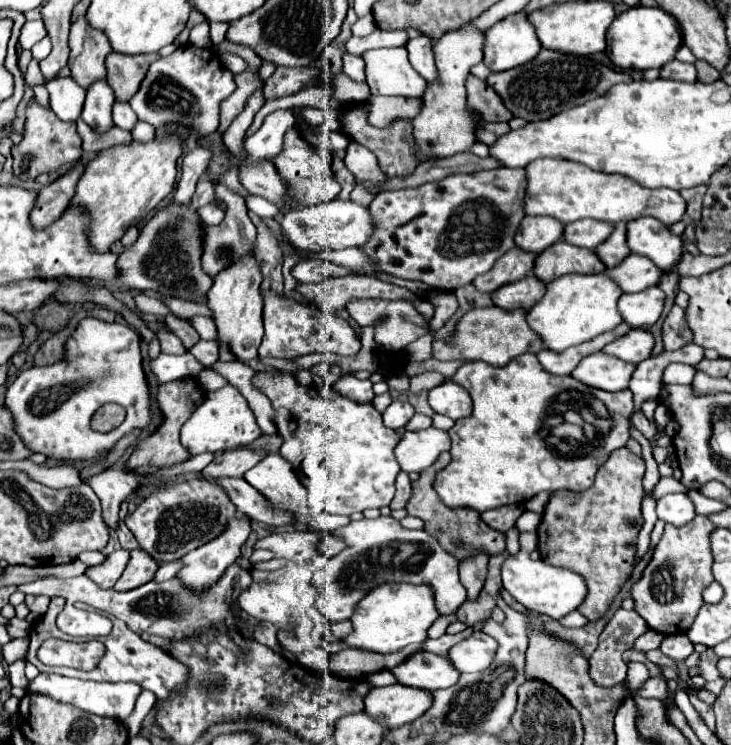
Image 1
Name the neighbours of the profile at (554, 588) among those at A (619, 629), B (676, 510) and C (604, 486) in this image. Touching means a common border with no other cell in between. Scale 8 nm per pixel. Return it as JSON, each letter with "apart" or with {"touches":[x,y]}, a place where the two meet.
{"A":"apart","B":"apart","C":{"touches":[572,571]}}

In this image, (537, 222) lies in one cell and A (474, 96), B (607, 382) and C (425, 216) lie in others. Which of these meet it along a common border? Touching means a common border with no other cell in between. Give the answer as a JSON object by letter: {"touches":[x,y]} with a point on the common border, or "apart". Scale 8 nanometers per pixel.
{"A":"apart","B":"apart","C":{"touches":[518,230]}}

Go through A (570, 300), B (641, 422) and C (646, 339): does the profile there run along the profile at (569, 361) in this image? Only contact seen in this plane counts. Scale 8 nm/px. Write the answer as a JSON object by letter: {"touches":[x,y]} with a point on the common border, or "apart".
{"A":{"touches":[584,341]},"B":"apart","C":{"touches":[616,339]}}

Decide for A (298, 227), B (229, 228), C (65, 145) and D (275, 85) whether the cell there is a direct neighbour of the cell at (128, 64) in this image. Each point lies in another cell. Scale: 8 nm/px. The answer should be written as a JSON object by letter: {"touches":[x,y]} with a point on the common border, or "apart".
{"A":"apart","B":"apart","C":"apart","D":"apart"}

